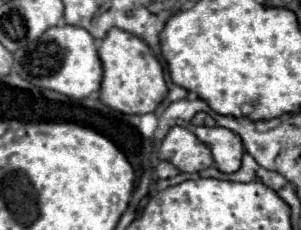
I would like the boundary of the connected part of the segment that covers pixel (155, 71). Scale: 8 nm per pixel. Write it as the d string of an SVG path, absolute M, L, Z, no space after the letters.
M112 28L106 34L106 38L102 38L98 56L104 70L100 86L102 104L122 114L148 114L154 112L156 106L166 98L168 88L164 82L164 70L160 62L154 58L148 44L136 38L134 34L124 32L120 28Z

